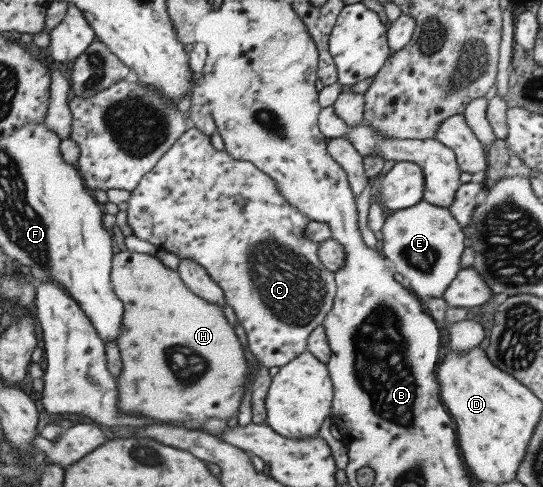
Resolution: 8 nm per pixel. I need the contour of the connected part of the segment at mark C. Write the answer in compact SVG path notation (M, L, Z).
M195 127L187 129L167 148L167 151L155 162L154 167L138 182L130 198L127 199L126 225L131 228L131 235L143 239L154 245L157 250L166 251L178 259L192 259L203 267L207 275L221 288L224 301L231 307L236 321L243 327L246 335L246 347L263 367L281 367L291 361L296 355L306 351L306 339L310 331L317 327L332 306L332 299L336 292L334 273L325 269L316 256L318 242L307 239L304 229L309 219L289 205L277 191L271 177L262 173L248 161L233 159L224 149L217 151L207 135Z

